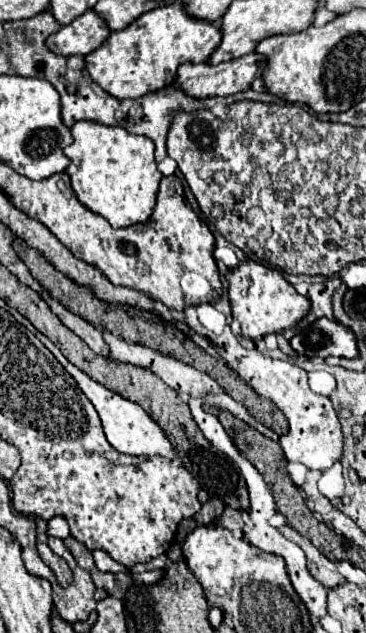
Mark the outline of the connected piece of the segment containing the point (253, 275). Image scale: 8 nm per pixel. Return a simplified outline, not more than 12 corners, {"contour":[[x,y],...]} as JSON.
{"contour":[[242,261],[226,273],[232,317],[262,339],[310,309],[280,271]]}

